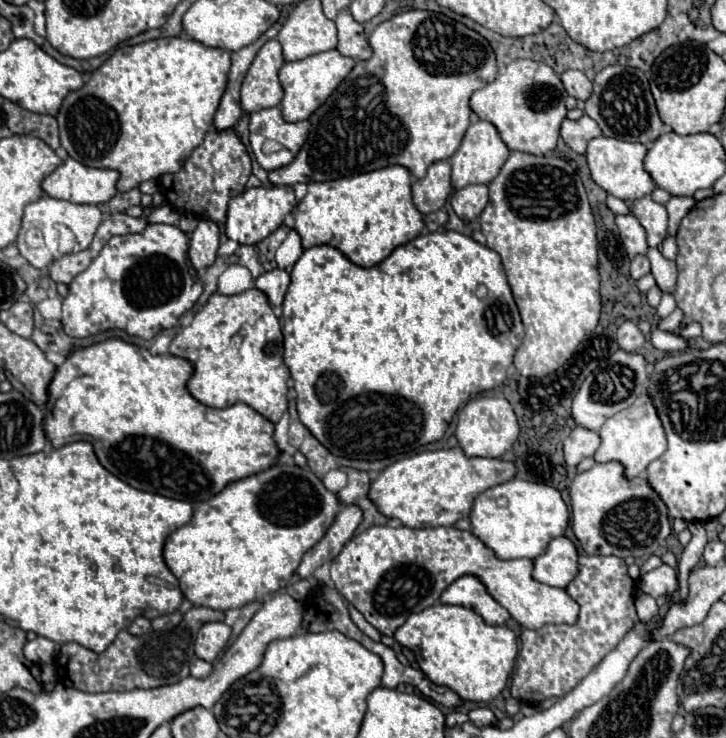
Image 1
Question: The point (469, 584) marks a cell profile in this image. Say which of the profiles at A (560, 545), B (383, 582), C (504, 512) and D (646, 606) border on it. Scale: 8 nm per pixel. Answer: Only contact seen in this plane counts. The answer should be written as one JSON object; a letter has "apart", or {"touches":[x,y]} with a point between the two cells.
{"A":"apart","B":{"touches":[484,587]},"C":"apart","D":"apart"}

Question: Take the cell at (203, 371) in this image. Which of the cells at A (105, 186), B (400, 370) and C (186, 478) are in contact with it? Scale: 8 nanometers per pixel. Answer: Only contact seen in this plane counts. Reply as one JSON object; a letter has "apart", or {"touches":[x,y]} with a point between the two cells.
{"A":"apart","B":{"touches":[283,350]},"C":{"touches":[209,405]}}

